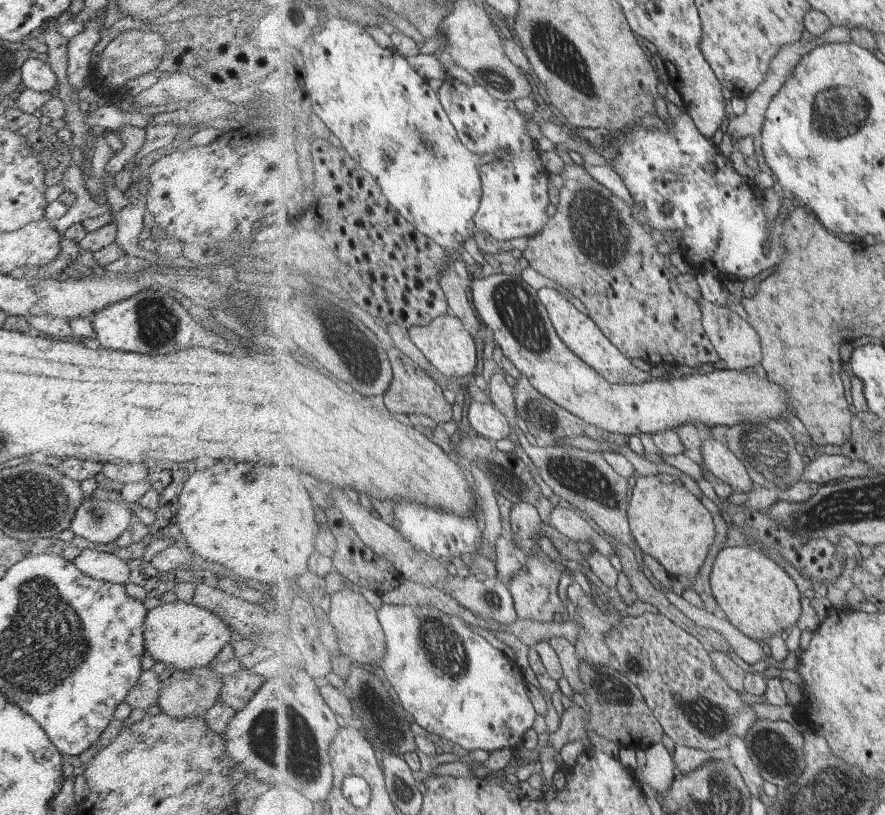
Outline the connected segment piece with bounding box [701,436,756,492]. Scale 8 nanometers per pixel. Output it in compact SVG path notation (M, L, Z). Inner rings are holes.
M703 438L701 455L707 470L734 490L751 492L756 486L745 464L719 438Z

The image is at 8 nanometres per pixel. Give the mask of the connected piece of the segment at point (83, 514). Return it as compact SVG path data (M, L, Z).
M83 500L74 512L74 516L68 526L75 535L89 540L89 542L97 542L107 544L117 538L125 529L129 530L130 522L130 506L121 504L117 501L94 501Z

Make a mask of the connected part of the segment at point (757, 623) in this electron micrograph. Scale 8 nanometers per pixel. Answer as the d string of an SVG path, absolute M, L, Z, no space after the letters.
M724 547L712 568L710 578L712 593L725 617L743 634L759 642L781 634L797 624L801 608L801 590L795 580L763 552L754 547Z

